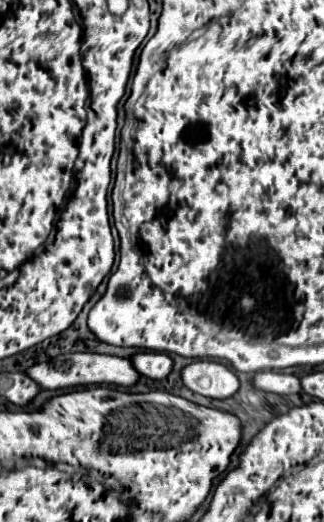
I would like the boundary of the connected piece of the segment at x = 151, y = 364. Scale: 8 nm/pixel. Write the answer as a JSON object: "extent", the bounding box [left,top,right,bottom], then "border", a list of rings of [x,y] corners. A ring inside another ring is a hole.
{"extent":[129,352,173,380],"border":[[[137,352],[129,358],[133,366],[137,366],[137,372],[141,376],[147,376],[151,380],[163,380],[173,368],[173,362],[169,356],[161,352]]]}

